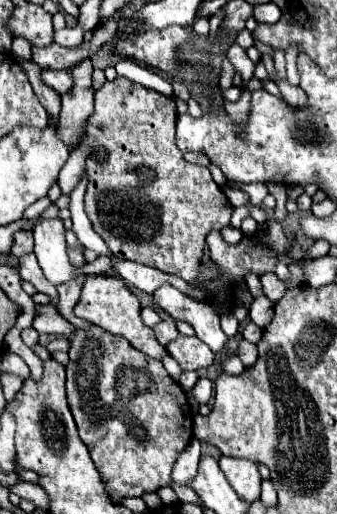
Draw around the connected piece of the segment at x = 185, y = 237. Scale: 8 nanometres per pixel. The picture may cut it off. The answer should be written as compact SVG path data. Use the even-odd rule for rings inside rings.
M120 76L106 82L96 90L94 114L80 138L80 144L90 150L84 206L92 228L108 244L112 256L194 282L206 234L228 226L234 206L212 180L208 168L182 158L174 134L174 98Z

